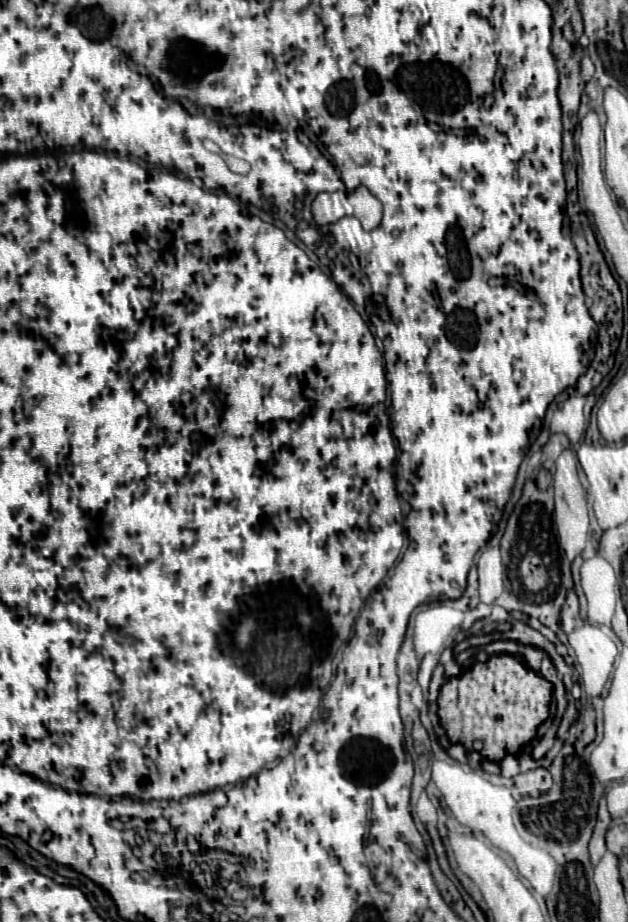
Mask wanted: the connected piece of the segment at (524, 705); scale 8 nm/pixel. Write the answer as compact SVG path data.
M495 654L487 662L477 662L463 676L447 680L437 698L439 720L453 744L463 744L491 762L501 762L505 754L517 754L529 744L539 724L549 718L553 684L535 674L513 654Z

